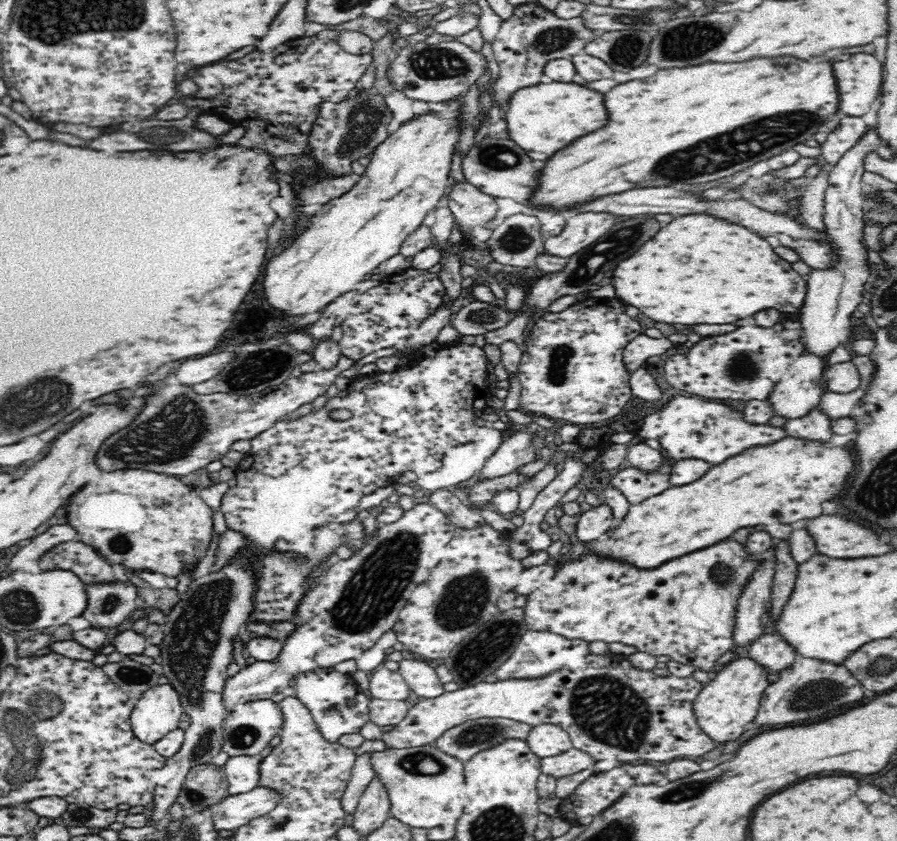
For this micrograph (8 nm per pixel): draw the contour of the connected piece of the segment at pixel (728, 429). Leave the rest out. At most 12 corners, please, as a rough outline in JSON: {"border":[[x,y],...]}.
{"border":[[674,396],[636,433],[722,464],[786,437],[714,399]]}

